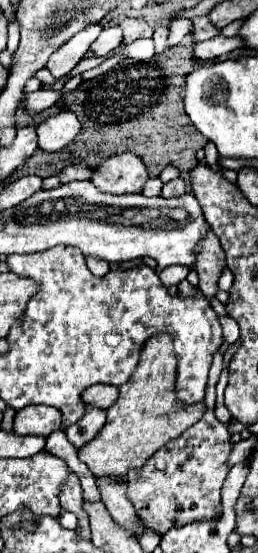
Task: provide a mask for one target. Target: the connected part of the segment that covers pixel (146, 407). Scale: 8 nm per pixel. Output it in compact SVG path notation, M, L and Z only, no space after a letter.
M156 334L148 338L140 352L140 362L126 384L120 388L120 398L106 410L104 430L86 446L78 450L80 460L88 464L96 478L124 478L130 468L140 468L166 442L178 438L184 430L196 424L206 404L184 406L176 402L176 352L172 334Z

